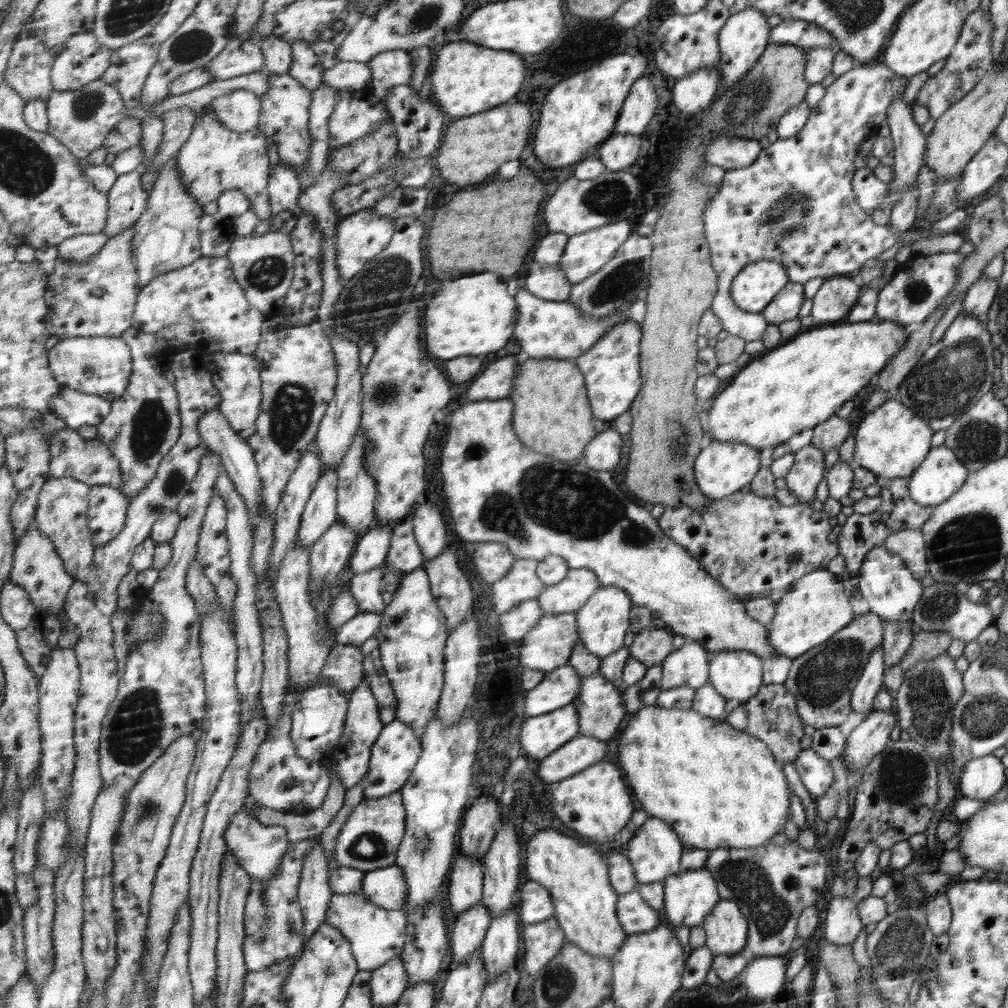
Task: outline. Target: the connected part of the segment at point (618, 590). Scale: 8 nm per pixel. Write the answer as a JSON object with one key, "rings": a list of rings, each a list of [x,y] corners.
{"rings":[[[616,585],[600,587],[586,602],[586,605],[577,611],[578,630],[581,633],[581,642],[586,650],[604,658],[625,646],[625,636],[630,628],[630,614],[634,608],[633,600],[628,591]]]}

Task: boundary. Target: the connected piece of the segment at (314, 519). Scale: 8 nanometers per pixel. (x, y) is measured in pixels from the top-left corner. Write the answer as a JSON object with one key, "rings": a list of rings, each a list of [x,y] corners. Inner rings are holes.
{"rings":[[[325,470],[317,481],[317,487],[307,501],[301,518],[298,542],[307,548],[337,520],[337,470]]]}

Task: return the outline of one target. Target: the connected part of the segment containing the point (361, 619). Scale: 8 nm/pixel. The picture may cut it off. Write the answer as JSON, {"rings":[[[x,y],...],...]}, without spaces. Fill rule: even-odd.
{"rings":[[[363,612],[354,619],[348,620],[336,634],[336,644],[350,644],[361,646],[369,638],[374,637],[374,633],[381,626],[383,616],[378,612]]]}

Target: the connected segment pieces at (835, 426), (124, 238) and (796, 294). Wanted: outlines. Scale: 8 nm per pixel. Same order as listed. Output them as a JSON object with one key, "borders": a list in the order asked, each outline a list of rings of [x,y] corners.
{"borders":[[[[838,416],[830,417],[813,428],[811,444],[818,450],[838,450],[844,440],[850,436],[850,425],[846,419]]],[[[132,225],[128,230],[122,231],[122,234],[110,239],[101,254],[90,260],[88,265],[64,262],[57,258],[54,273],[49,276],[50,294],[46,294],[47,302],[52,306],[46,321],[50,337],[57,335],[60,340],[78,336],[122,337],[126,331],[134,327],[137,302],[143,289],[140,285],[140,268],[134,257],[135,238],[136,225]]],[[[789,282],[784,289],[773,299],[761,315],[769,323],[779,325],[786,320],[798,318],[798,311],[804,302],[803,285],[798,282]]]]}

